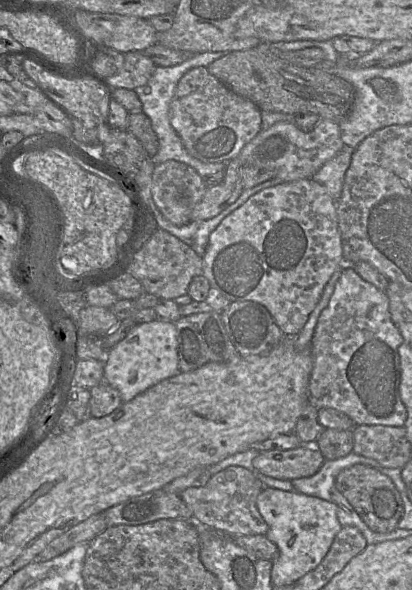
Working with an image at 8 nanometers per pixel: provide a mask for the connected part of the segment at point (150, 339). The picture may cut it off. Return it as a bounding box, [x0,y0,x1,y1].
[104,320,179,402]

